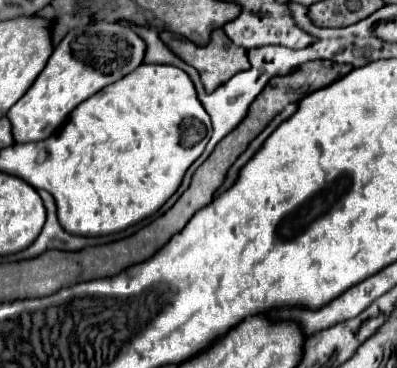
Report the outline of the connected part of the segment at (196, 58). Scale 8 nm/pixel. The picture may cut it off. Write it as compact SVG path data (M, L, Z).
M217 28L217 30L211 34L211 40L209 40L207 46L195 46L195 44L191 44L191 42L185 40L185 38L173 36L171 32L161 32L161 40L163 40L181 60L185 60L187 64L191 64L193 68L199 70L201 82L203 82L203 86L205 86L207 92L213 92L217 86L221 86L223 82L227 82L231 76L235 76L237 72L247 70L247 68L251 66L249 60L247 60L247 50L241 48L241 46L235 46L235 50L233 50L233 42L227 38L227 34L225 34L221 28Z

